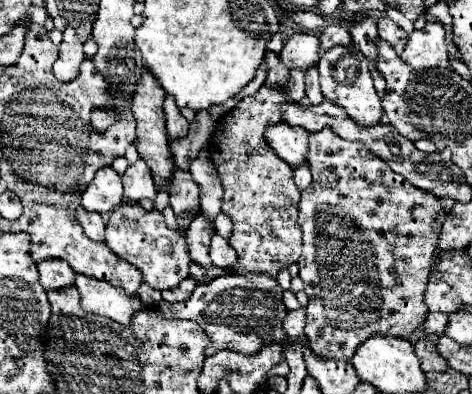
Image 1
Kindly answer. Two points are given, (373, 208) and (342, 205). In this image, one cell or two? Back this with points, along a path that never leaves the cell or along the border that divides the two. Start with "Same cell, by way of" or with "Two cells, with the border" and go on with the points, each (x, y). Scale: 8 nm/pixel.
Same cell, by way of (358, 211)

